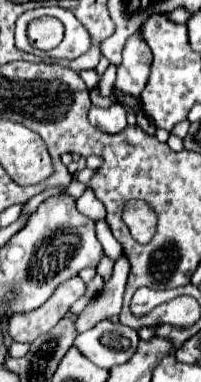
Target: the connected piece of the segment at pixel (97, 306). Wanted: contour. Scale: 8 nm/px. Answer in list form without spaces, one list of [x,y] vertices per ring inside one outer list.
[[[121,255],[115,261],[113,275],[105,283],[103,293],[97,297],[97,301],[91,301],[85,307],[85,311],[75,319],[77,333],[83,333],[83,331],[95,327],[99,321],[105,321],[105,319],[109,319],[113,315],[119,315],[121,301],[123,301],[123,291],[125,291],[125,283],[127,283],[127,275],[129,275],[129,259],[125,255]]]

